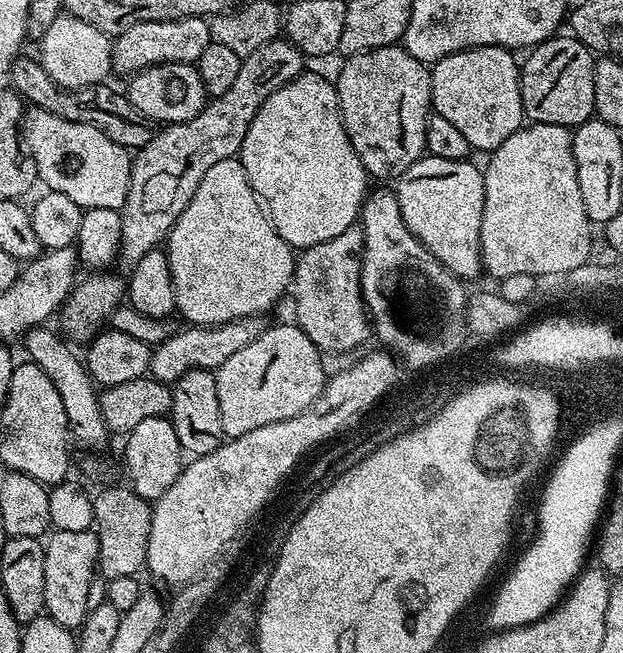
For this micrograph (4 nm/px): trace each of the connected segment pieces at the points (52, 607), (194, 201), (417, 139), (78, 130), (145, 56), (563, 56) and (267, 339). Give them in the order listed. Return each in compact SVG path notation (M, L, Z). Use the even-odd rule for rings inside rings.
M92 530L53 531L47 537L44 552L44 612L50 619L60 623L64 628L78 630L88 616L90 582L98 574L98 538L96 533Z
M239 158L214 162L214 166L210 166L210 170L206 170L206 175L202 177L202 182L198 182L198 190L194 190L194 198L190 198L190 206L186 206L186 210L182 210L178 222L172 227L171 232L168 233L166 251L170 262L170 274L174 282L176 312L179 315L184 315L188 319L185 321L192 326L226 324L231 320L245 320L248 316L259 317L264 314L260 312L270 311L283 296L285 299L286 293L292 286L292 272L296 269L294 249L276 233L276 228L273 226L260 197L257 196L256 191L252 189L250 182L246 178L246 170Z
M400 44L359 52L357 56L347 57L343 63L340 77L335 77L334 83L340 99L340 116L344 119L346 134L373 181L395 182L426 152L426 122L433 111L432 74L429 65L414 58Z
M32 106L24 113L22 139L28 155L34 158L38 166L38 177L48 183L47 187L58 194L66 194L66 198L74 198L78 206L85 210L90 208L123 209L132 178L133 153L118 142L114 142L98 126L86 122L70 122L58 114L50 114L50 110Z
M202 16L182 18L178 22L142 22L130 26L126 34L115 37L112 46L112 67L116 72L135 74L152 64L191 64L198 60L209 41L209 21Z
M557 34L533 47L520 70L520 93L525 117L534 124L557 124L572 130L593 119L594 70L596 60L591 48L571 34Z
M295 323L276 324L265 327L264 333L250 346L238 350L220 368L215 369L218 386L218 410L222 410L222 430L225 437L231 438L250 434L250 430L258 430L262 426L270 426L274 422L282 422L286 418L294 418L302 414L324 392L326 371L320 349L306 338L306 334Z

